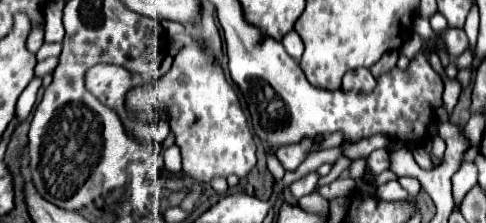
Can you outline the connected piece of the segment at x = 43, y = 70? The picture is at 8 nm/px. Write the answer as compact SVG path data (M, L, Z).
M46 58L46 60L40 60L38 64L36 64L36 68L34 68L34 72L36 72L36 76L46 76L48 72L52 72L54 68L56 68L56 64L58 64L58 58Z

